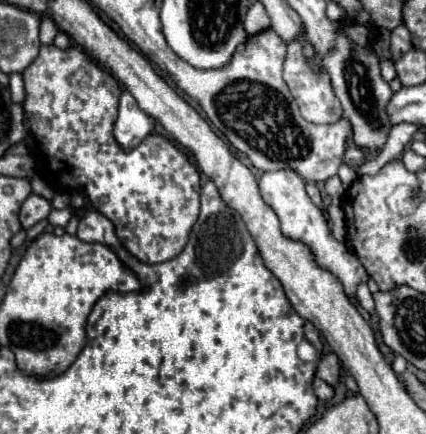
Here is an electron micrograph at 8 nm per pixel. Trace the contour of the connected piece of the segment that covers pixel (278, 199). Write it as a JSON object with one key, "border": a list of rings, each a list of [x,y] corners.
{"border":[[[280,169],[280,171],[272,171],[272,173],[264,173],[258,181],[258,187],[260,187],[260,195],[264,199],[266,205],[270,205],[274,209],[274,213],[278,215],[280,219],[280,229],[284,233],[284,237],[292,239],[292,241],[300,241],[304,243],[314,259],[316,259],[316,265],[320,265],[322,269],[330,271],[340,283],[342,283],[342,289],[346,293],[346,297],[350,299],[352,305],[358,305],[358,299],[356,299],[356,289],[360,283],[366,283],[368,281],[368,273],[366,269],[360,265],[358,257],[354,255],[354,251],[342,243],[342,241],[336,241],[330,231],[328,231],[328,223],[322,215],[322,211],[312,203],[312,199],[308,197],[306,189],[304,189],[304,179],[292,171],[292,169]]]}

